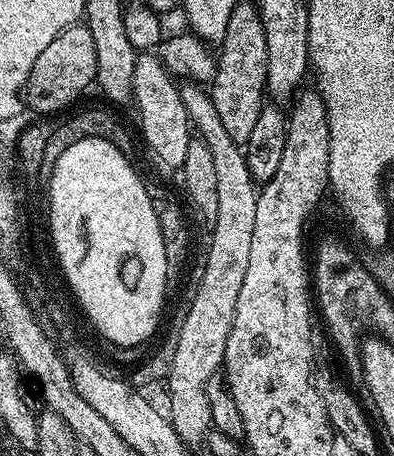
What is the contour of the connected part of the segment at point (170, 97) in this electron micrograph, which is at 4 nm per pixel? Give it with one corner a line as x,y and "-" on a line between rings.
152,52
137,53
132,81
132,102
136,114
140,117
140,134
152,154
168,168
174,168
184,158
186,148
194,141
194,130
188,121
186,104
182,104
180,87
177,79
169,74
168,69

